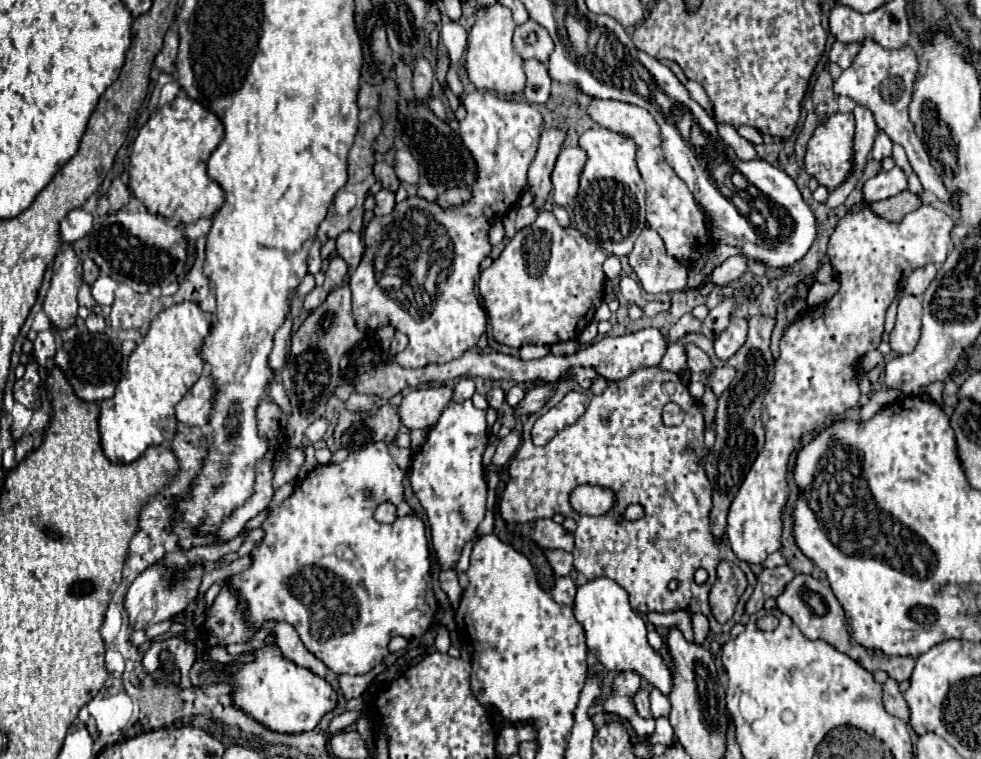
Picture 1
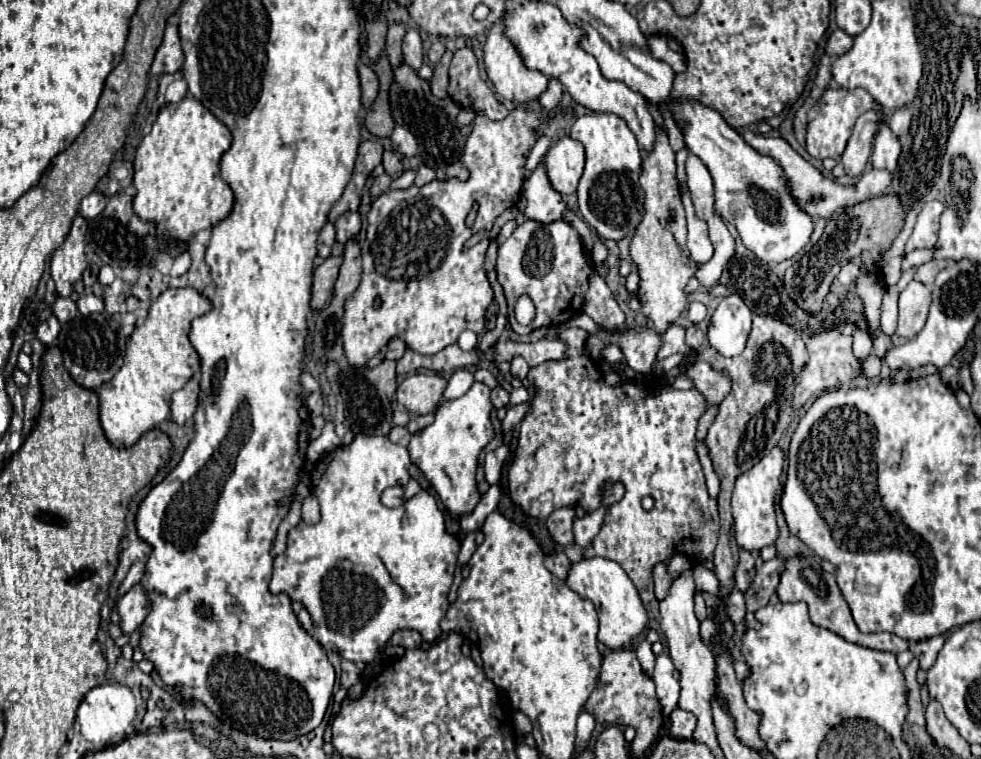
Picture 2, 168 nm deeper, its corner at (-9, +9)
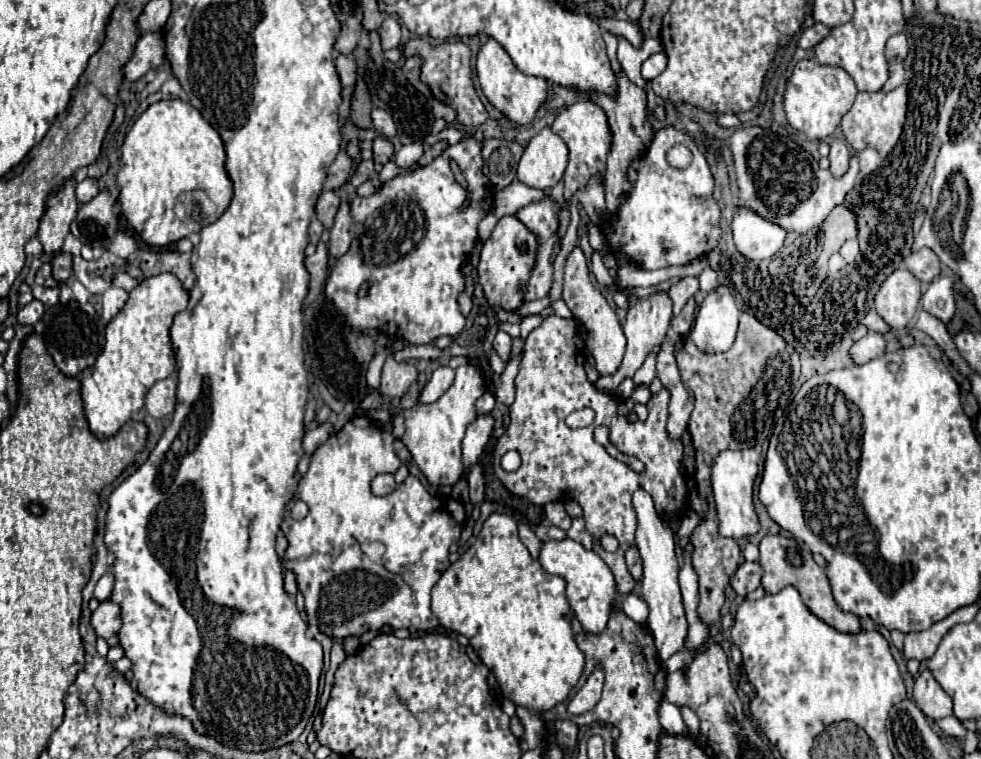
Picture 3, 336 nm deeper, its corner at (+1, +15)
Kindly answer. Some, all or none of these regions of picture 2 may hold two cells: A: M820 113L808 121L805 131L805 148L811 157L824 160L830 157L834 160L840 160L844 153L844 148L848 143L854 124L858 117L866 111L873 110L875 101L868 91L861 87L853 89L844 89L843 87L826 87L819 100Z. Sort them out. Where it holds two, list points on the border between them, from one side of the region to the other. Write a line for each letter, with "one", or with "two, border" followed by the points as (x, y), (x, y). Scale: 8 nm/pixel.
A: one

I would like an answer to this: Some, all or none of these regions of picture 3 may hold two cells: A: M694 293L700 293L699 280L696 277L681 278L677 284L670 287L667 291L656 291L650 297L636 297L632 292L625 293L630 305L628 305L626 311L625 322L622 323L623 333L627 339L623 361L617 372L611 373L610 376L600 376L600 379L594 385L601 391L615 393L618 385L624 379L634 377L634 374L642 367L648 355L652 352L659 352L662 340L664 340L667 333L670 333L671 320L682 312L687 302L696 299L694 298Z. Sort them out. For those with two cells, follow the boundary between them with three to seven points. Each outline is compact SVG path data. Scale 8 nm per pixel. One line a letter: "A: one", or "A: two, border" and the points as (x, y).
A: two, border (667, 290), (672, 302), (673, 317)

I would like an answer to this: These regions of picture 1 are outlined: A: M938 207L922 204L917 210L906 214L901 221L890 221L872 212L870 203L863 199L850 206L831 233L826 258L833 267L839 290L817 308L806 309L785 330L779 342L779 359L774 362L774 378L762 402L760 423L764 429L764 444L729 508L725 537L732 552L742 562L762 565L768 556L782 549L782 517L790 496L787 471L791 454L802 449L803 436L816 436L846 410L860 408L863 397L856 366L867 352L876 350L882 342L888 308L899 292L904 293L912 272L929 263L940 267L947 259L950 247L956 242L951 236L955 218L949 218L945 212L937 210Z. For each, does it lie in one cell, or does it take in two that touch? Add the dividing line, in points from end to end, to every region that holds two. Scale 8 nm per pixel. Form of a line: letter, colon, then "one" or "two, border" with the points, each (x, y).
A: one

